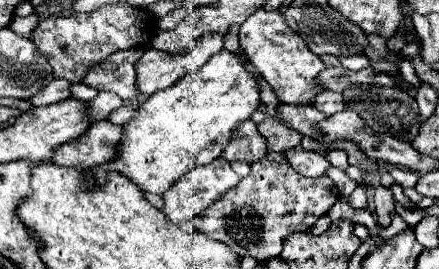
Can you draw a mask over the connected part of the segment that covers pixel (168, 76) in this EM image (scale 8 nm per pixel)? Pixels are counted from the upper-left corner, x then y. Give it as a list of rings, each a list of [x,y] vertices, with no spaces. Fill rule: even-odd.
[[[205,36],[187,54],[169,54],[159,50],[145,50],[137,60],[137,88],[143,96],[151,96],[157,90],[173,86],[183,74],[197,72],[213,54],[221,52],[223,42],[217,36]]]

